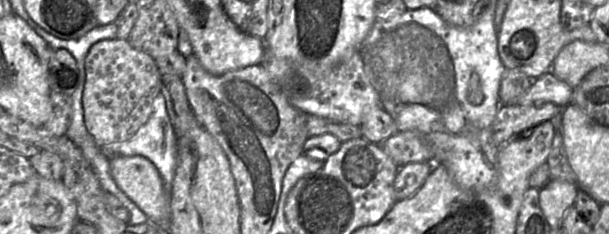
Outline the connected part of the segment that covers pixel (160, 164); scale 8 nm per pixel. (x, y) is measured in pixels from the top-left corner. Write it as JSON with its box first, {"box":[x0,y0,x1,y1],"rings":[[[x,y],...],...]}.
{"box":[100,93,177,194],"rings":[[[160,93],[153,102],[153,110],[146,124],[129,140],[100,146],[102,153],[108,158],[117,156],[142,156],[149,159],[159,171],[165,191],[171,194],[171,185],[174,179],[177,164],[177,137],[168,115],[166,100]]]}

